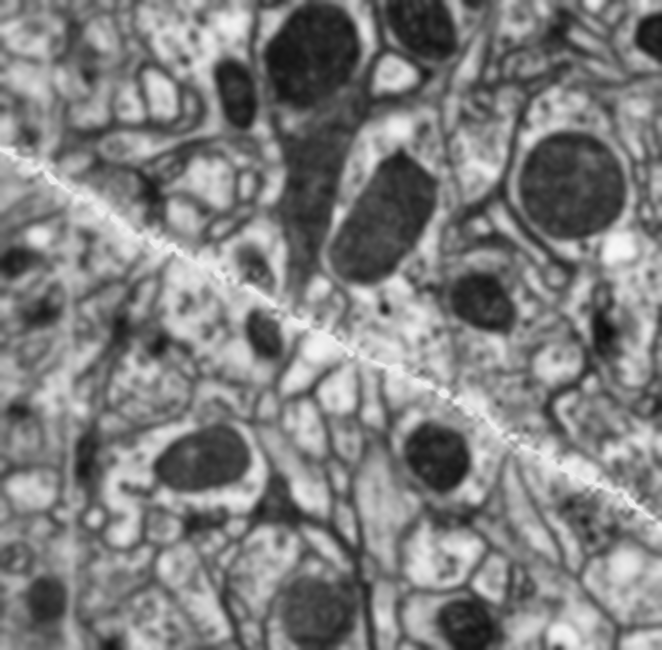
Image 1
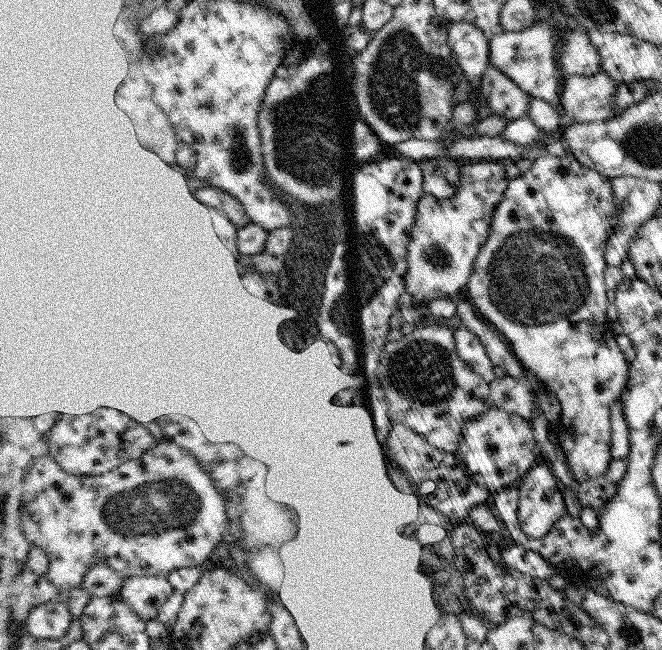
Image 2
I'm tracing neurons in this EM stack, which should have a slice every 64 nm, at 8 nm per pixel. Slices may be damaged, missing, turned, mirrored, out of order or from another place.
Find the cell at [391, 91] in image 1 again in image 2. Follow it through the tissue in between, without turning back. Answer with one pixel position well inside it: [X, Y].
[361, 145]

